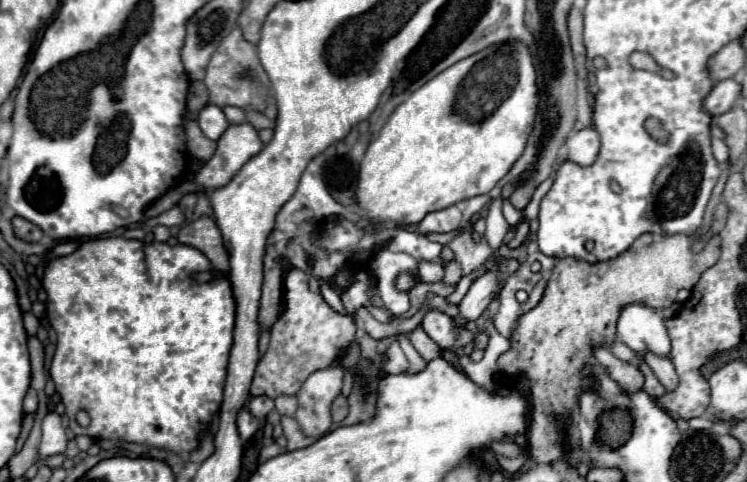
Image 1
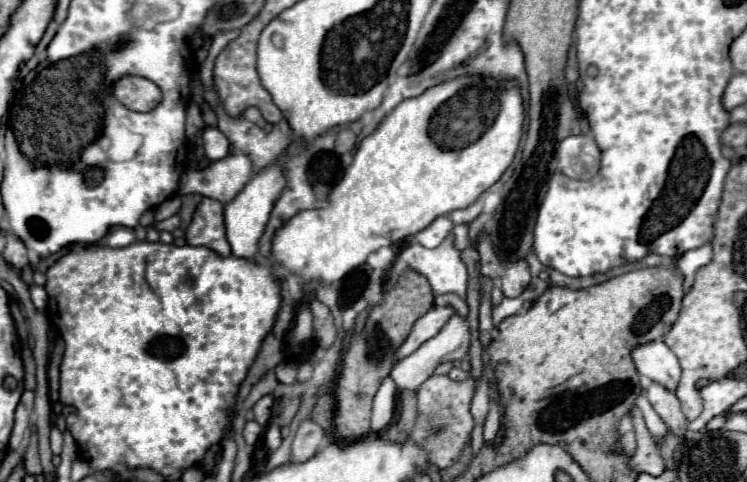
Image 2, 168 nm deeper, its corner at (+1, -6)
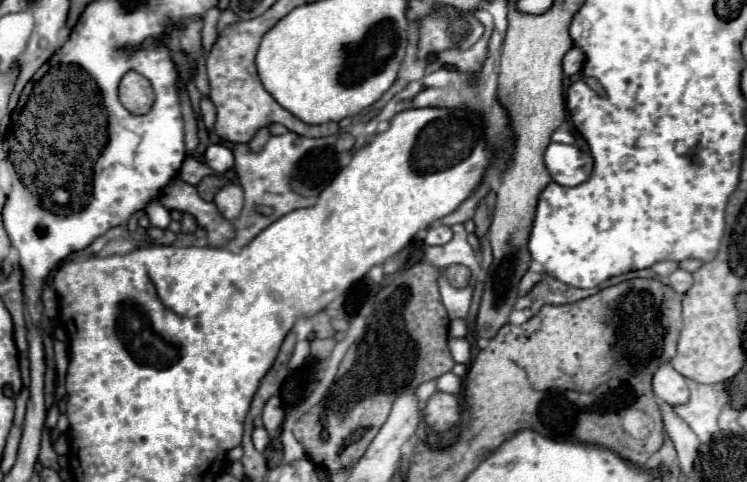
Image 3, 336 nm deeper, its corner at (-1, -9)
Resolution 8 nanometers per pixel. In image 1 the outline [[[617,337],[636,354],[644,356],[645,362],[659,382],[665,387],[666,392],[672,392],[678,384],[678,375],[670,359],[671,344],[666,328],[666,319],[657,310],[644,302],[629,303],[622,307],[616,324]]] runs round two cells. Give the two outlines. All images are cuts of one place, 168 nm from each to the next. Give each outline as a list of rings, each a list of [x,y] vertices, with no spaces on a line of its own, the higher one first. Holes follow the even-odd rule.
[[[644,302],[629,303],[622,307],[616,324],[617,337],[636,354],[645,352],[670,356],[671,344],[666,319]]]
[[[645,352],[644,359],[659,382],[665,387],[666,392],[672,392],[672,389],[677,387],[678,375],[670,356],[658,356],[656,353]]]

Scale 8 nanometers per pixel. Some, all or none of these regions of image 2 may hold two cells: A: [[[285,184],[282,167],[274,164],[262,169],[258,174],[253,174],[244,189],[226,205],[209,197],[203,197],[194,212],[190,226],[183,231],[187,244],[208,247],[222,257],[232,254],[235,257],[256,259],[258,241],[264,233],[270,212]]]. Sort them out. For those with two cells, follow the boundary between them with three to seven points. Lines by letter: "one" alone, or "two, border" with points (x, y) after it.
A: two, border (225, 205), (223, 207), (223, 221), (225, 237), (231, 253)

